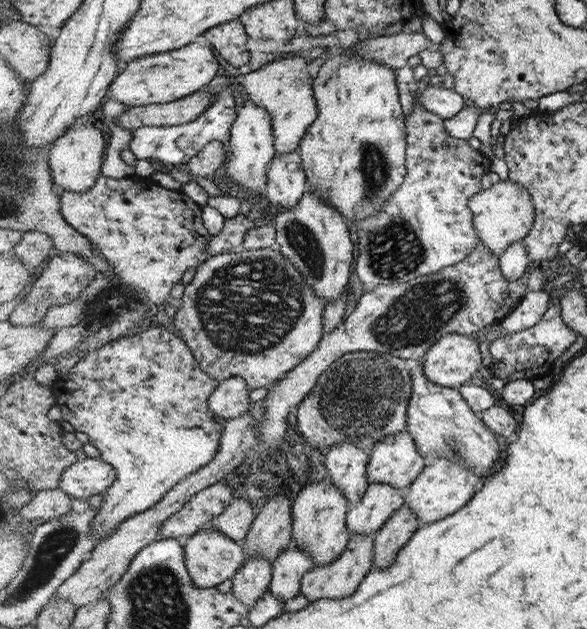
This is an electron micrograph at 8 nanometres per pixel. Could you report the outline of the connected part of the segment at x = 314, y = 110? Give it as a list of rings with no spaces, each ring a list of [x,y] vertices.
[[[303,56],[285,58],[270,62],[260,70],[235,76],[233,80],[241,85],[249,95],[251,101],[261,105],[261,108],[272,116],[272,131],[275,133],[276,156],[283,156],[299,150],[301,140],[307,130],[315,122],[319,109],[317,108],[315,93],[311,88],[309,68],[314,61]]]

